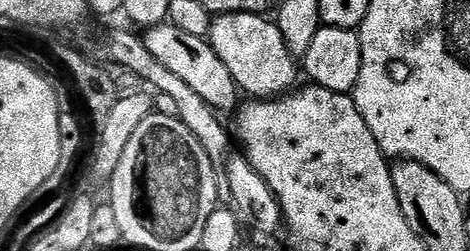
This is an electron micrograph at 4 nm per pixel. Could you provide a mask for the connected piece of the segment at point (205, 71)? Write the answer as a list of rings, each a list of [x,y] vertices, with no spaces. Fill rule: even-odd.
[[[168,21],[157,23],[145,30],[143,40],[148,51],[160,61],[164,68],[180,77],[207,104],[218,113],[224,111],[233,112],[239,104],[240,88],[234,82],[232,73],[228,73],[228,68],[224,61],[216,55],[207,38],[196,37],[195,34],[188,33],[187,30],[180,29]]]

